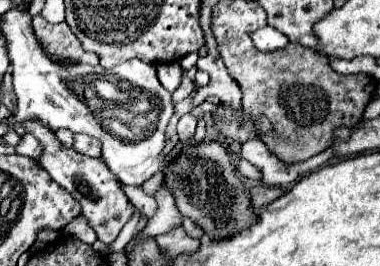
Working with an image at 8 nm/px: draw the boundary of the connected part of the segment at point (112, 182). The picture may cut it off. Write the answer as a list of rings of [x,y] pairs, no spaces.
[[[25,120],[21,122],[25,132],[33,134],[43,152],[41,156],[37,158],[37,164],[59,184],[63,186],[77,202],[81,202],[83,206],[83,216],[89,220],[89,224],[95,228],[97,232],[97,238],[105,244],[111,244],[117,234],[121,232],[123,224],[133,216],[135,212],[135,206],[129,202],[129,198],[125,196],[123,188],[121,188],[121,182],[117,180],[117,176],[109,170],[109,166],[105,164],[103,158],[91,158],[91,156],[85,156],[85,154],[79,154],[77,150],[73,148],[63,148],[61,142],[57,140],[55,132],[49,130],[47,126],[43,126],[41,122],[35,122],[35,120]]]

